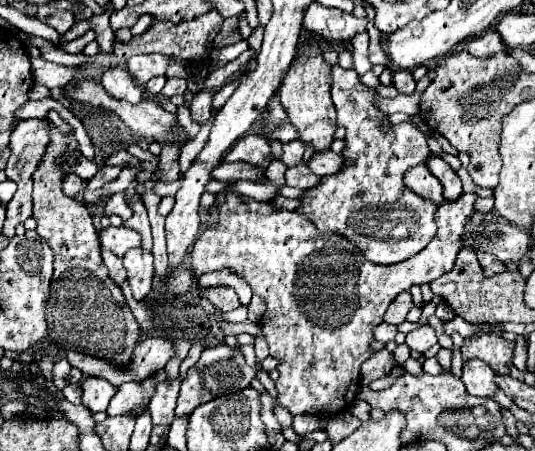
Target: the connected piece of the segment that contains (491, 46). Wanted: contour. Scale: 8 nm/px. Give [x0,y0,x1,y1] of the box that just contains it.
[468,30,508,58]

